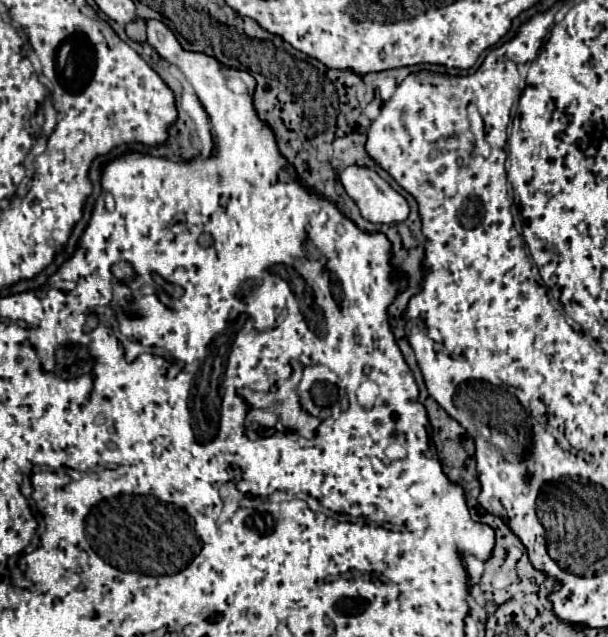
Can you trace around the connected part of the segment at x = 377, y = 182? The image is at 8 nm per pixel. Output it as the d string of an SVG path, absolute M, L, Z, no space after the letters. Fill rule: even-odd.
M351 165L349 169L345 169L341 173L341 183L343 183L345 191L349 193L349 197L355 199L355 203L361 209L361 215L367 221L371 221L371 223L399 223L409 217L407 199L403 195L399 195L387 181L381 179L377 171L367 169L367 167L359 167L359 165Z

